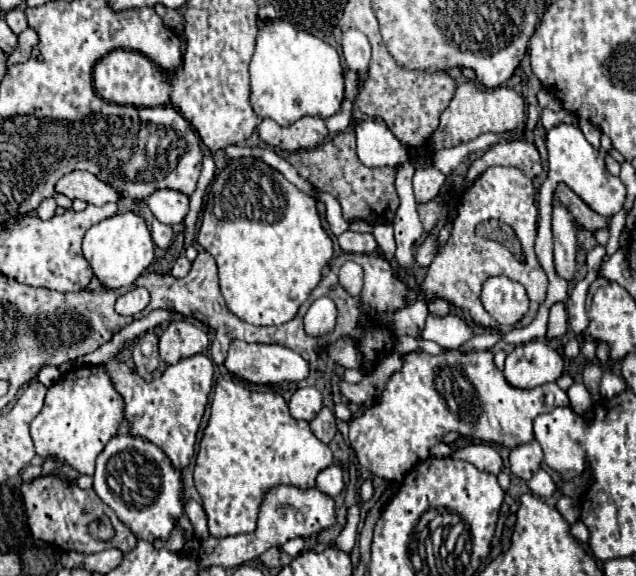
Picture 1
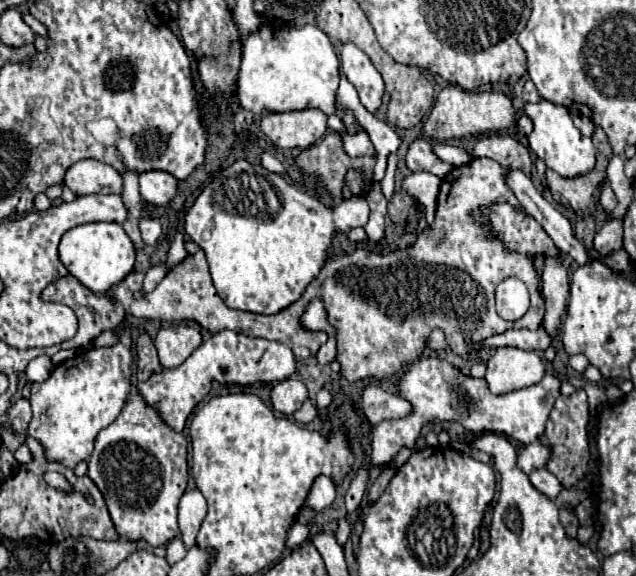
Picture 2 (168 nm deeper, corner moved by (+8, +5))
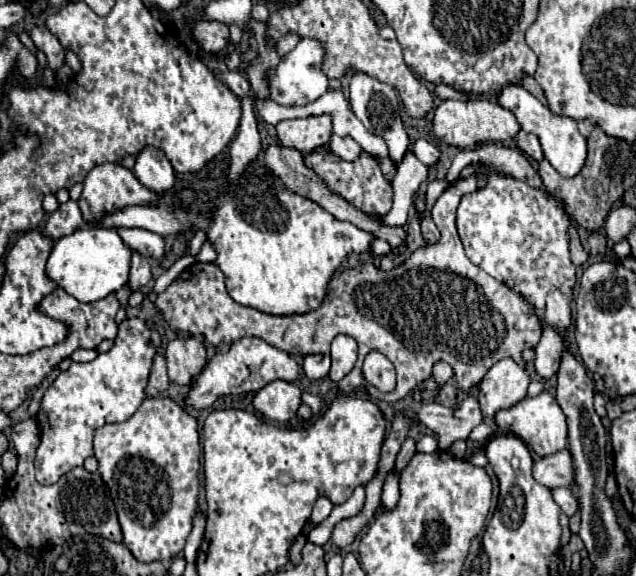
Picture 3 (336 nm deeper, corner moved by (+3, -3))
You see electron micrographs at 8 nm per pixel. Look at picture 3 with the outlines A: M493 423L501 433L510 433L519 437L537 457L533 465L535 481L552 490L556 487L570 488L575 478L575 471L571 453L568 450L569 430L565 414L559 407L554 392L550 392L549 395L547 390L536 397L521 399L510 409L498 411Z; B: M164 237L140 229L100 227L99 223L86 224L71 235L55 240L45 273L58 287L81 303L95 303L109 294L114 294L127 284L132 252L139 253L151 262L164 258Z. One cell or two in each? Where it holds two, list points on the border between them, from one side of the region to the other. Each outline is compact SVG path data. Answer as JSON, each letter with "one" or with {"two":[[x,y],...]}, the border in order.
{"A":{"two":[[567,448],[565,447],[537,458]]},"B":{"two":[[115,230],[116,234],[132,251]]}}

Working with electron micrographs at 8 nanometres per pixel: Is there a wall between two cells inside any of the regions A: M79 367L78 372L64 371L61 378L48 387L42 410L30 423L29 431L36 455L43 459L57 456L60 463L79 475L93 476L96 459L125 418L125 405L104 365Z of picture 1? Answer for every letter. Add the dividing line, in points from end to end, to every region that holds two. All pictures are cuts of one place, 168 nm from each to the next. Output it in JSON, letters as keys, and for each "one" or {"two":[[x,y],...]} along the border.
{"A":"one"}

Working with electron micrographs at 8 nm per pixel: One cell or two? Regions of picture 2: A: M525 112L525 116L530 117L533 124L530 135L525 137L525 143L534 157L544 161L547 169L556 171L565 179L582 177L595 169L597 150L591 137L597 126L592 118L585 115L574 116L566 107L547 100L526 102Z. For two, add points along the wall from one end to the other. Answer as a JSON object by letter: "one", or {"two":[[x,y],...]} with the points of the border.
{"A":{"two":[[574,116],[574,126],[584,136],[590,138]]}}

